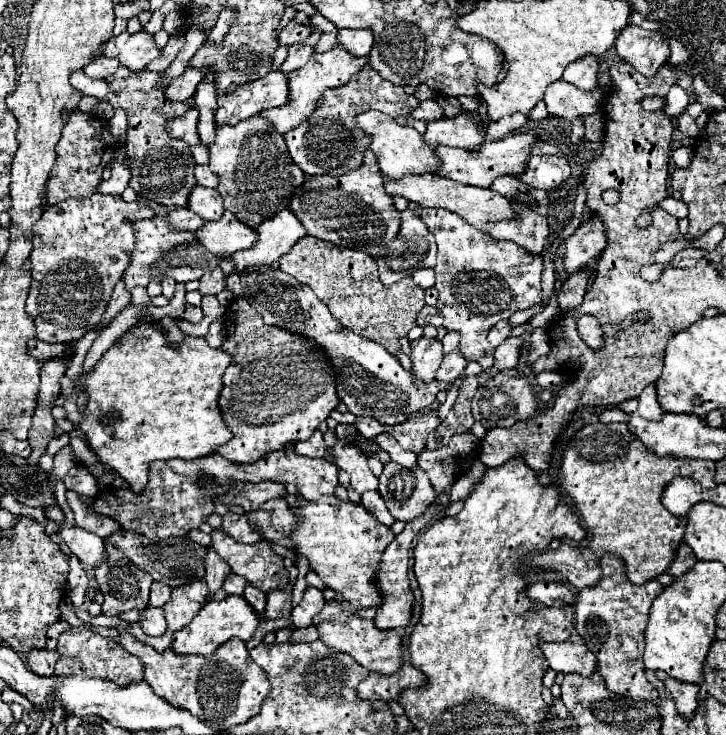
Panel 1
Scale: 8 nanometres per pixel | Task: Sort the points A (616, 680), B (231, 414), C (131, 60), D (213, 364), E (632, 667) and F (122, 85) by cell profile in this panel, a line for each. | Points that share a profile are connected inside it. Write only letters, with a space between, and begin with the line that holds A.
A E
B
C
D
F

